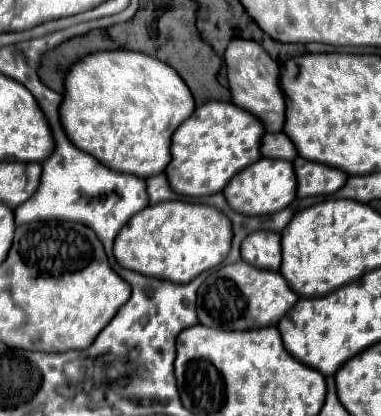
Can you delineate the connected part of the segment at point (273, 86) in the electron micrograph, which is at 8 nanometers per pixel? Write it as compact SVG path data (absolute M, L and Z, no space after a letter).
M232 39L224 53L226 69L228 69L228 83L232 93L232 103L250 111L252 115L260 117L264 121L264 127L268 133L278 133L284 129L284 93L280 89L280 67L276 61L270 59L270 55L260 47L260 43L252 39Z

